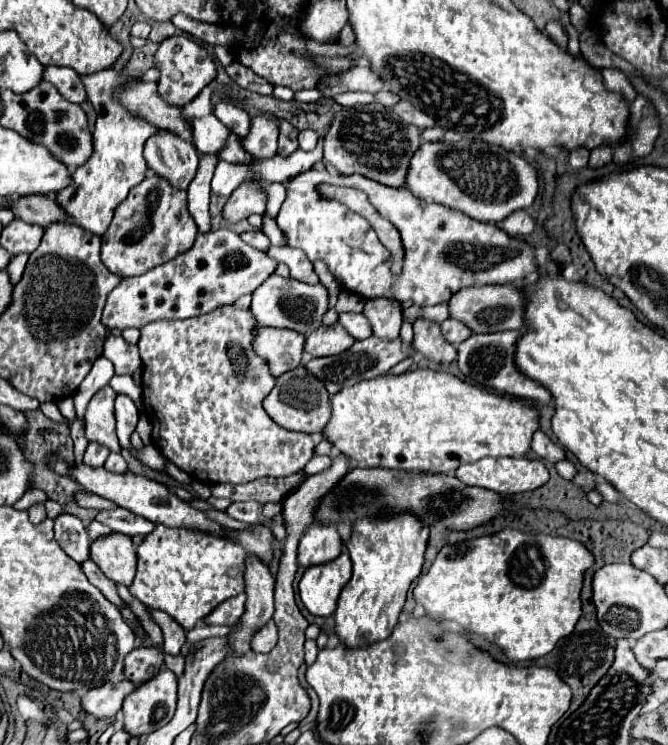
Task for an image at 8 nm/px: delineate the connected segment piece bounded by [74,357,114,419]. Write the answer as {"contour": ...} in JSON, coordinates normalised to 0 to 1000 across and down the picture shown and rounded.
{"contour":[[[147,479],[138,498],[132,501],[132,506],[120,514],[120,522],[111,530],[114,538],[114,562],[126,562],[129,554],[129,544],[135,541],[138,530],[153,522],[156,517],[162,517],[162,511],[171,506],[171,490],[168,485],[162,485],[159,479]]]}

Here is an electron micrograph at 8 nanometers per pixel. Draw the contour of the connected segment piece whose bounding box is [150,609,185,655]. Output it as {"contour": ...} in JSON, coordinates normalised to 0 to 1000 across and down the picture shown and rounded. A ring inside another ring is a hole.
{"contour":[[[225,817],[225,821],[231,834],[243,846],[246,874],[256,879],[266,879],[277,863],[277,848],[274,843],[244,820]]]}

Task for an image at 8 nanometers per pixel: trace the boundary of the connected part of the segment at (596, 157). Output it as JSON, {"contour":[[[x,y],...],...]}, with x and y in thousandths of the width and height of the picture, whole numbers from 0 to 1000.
{"contour":[[[898,195],[886,200],[880,217],[882,224],[895,226],[910,220],[916,215],[916,203],[918,199],[913,195]]]}

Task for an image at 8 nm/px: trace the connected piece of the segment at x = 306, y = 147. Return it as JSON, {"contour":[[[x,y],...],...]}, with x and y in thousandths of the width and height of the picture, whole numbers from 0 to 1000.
{"contour":[[[455,173],[446,179],[446,192],[452,203],[467,203],[476,195],[476,179],[467,173]]]}

